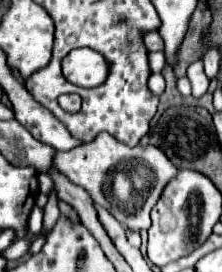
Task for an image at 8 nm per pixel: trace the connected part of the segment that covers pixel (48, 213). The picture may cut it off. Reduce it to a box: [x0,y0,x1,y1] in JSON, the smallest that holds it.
[43,188,59,232]

